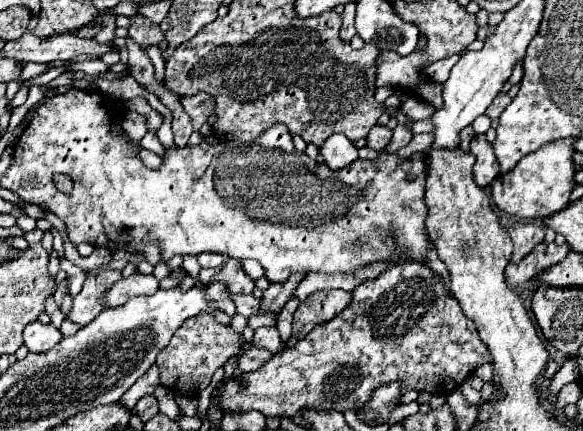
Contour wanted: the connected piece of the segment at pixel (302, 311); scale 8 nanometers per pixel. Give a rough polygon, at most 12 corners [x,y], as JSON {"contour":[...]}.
{"contour":[[316,291],[294,313],[292,335],[302,339],[316,325],[334,319],[352,295]]}

